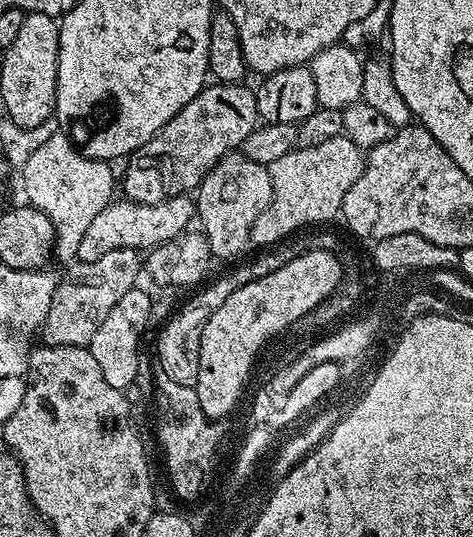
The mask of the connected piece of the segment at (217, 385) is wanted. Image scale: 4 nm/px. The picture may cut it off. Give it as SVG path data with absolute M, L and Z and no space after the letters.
M316 250L300 254L280 270L272 270L272 274L264 274L264 278L256 278L248 282L248 286L240 286L228 299L208 318L208 326L204 326L204 334L200 334L200 370L196 393L196 407L208 419L224 419L229 417L237 406L238 399L247 391L248 386L242 383L245 369L254 355L253 347L261 344L261 339L288 318L302 316L303 310L326 302L342 283L343 264L335 253Z

